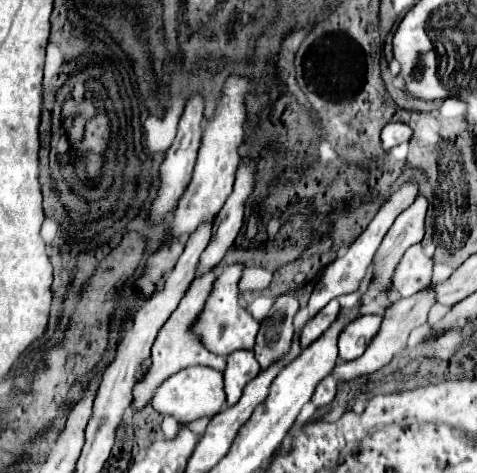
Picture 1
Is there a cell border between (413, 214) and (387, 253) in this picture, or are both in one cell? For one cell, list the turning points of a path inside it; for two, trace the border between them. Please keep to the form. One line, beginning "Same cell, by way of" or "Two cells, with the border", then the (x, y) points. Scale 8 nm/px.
Same cell, by way of (393, 235)

